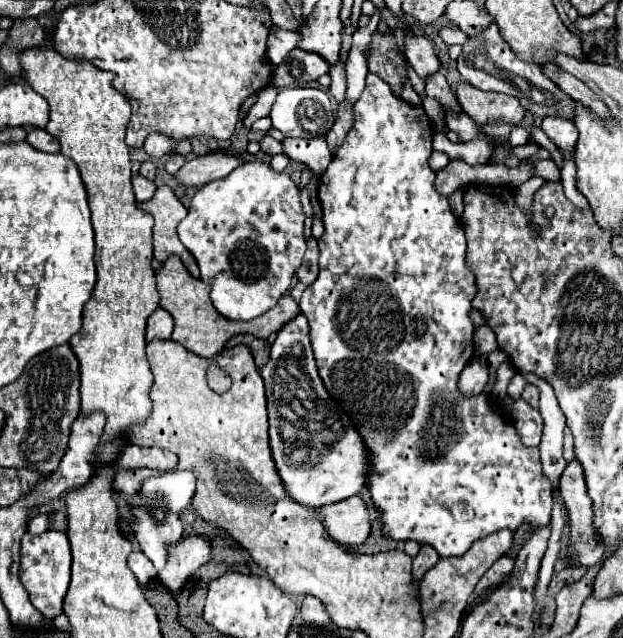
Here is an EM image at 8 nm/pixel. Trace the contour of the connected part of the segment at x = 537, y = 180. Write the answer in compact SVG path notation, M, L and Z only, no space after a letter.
M532 177L532 179L528 179L524 185L520 185L520 187L516 189L518 205L530 205L532 193L534 193L536 189L540 189L542 185L544 185L544 179L542 179L542 177Z

